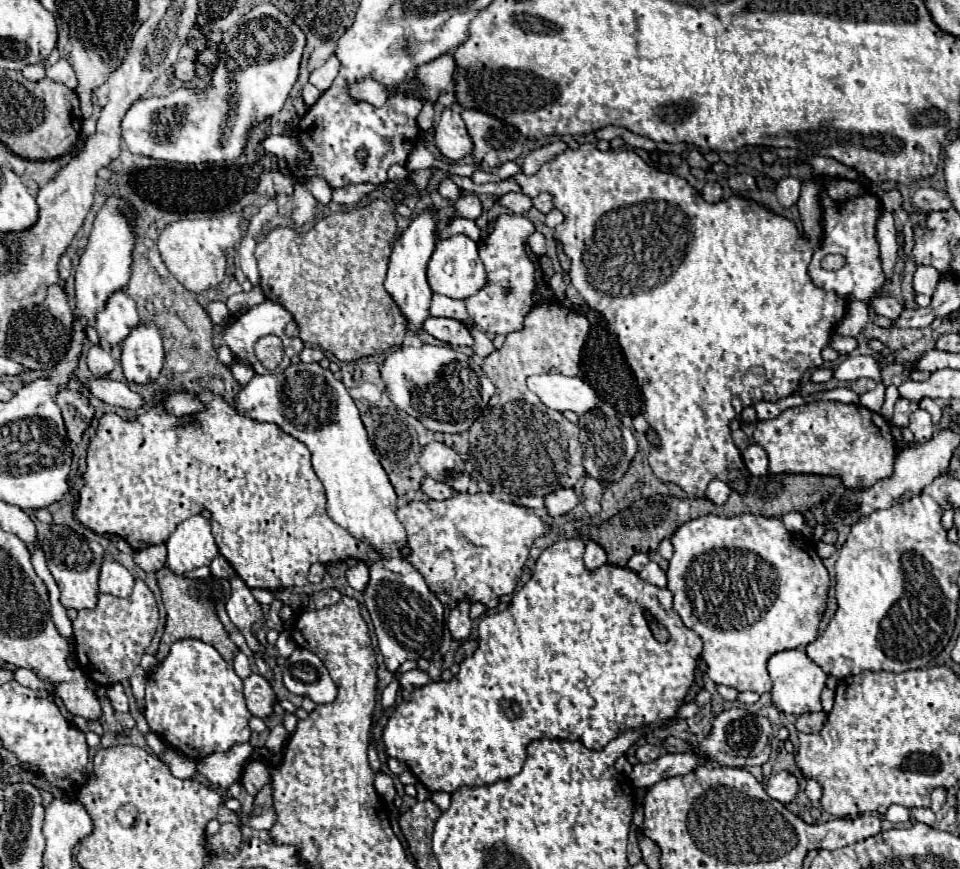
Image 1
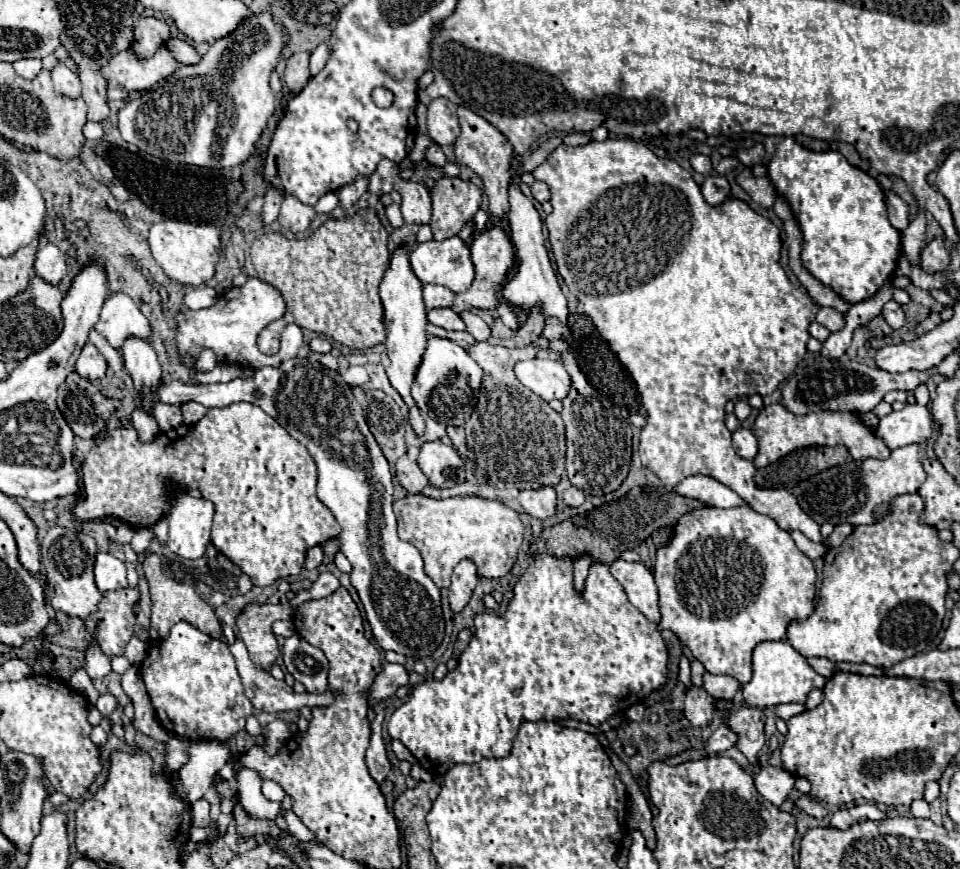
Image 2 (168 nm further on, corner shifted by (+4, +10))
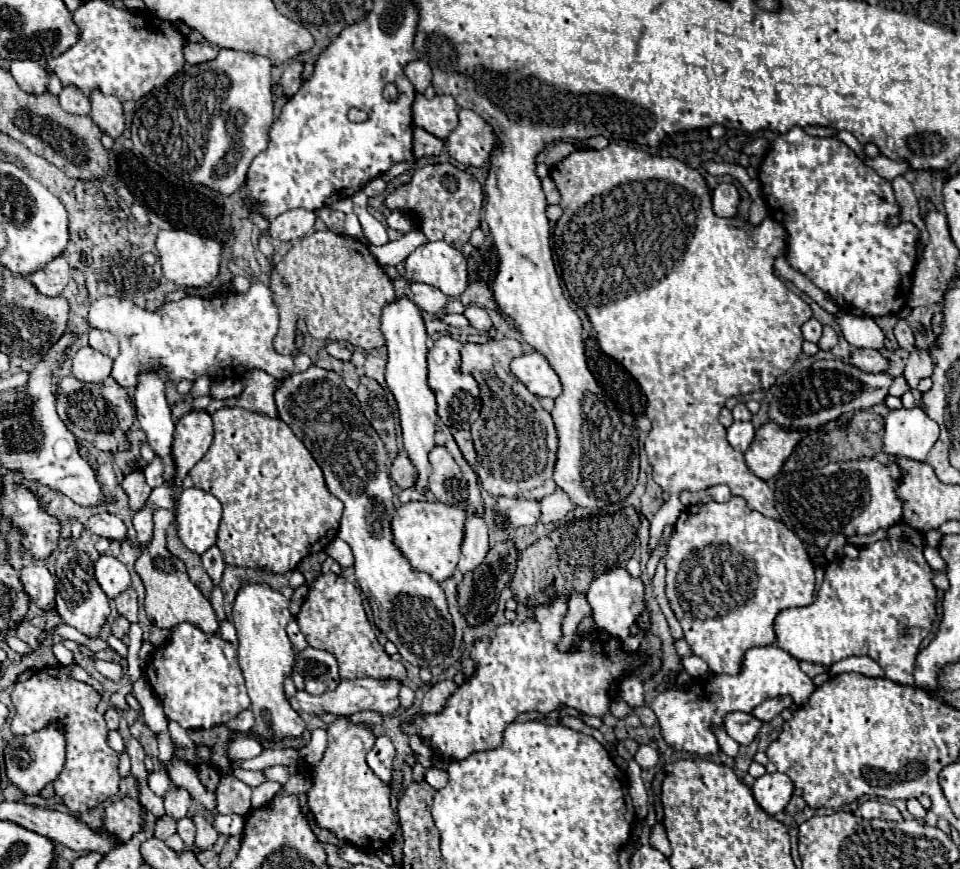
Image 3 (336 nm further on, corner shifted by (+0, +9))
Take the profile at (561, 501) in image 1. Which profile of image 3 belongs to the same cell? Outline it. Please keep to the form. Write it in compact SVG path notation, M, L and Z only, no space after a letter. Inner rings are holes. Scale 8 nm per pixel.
M498 498L498 514L514 526L532 526L540 520L540 502L526 498Z

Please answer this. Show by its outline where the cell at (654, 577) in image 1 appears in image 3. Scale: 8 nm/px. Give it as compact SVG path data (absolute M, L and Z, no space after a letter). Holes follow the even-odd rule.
M614 568L610 572L604 572L602 576L598 576L592 584L590 590L586 592L586 598L592 606L594 612L594 622L600 630L618 636L620 640L626 640L630 636L630 628L638 622L638 618L642 616L642 612L648 608L648 600L646 600L646 588L642 578L634 578L632 574L628 574L626 568Z

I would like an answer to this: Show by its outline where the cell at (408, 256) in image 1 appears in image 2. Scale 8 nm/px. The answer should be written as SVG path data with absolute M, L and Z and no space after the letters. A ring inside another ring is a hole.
M400 247L396 249L396 253L392 255L390 267L380 283L380 301L384 307L384 327L386 327L386 353L390 359L390 365L386 367L386 375L392 383L392 387L400 393L400 397L404 399L404 403L408 405L408 421L416 433L416 437L422 437L422 433L426 431L426 423L424 417L416 405L416 401L410 395L410 387L416 375L416 369L422 361L424 349L426 349L426 309L424 309L424 301L422 301L422 283L418 281L418 277L414 275L410 261L408 261L408 247Z

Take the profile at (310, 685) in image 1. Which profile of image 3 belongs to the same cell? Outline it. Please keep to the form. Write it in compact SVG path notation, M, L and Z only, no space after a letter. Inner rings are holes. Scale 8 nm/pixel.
M312 646L296 654L296 672L304 676L306 692L310 694L324 694L340 684L336 658L330 652Z

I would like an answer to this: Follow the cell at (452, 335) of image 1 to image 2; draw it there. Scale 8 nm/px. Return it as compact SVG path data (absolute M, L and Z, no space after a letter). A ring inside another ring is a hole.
M432 309L432 311L428 311L428 321L432 325L452 329L452 331L464 331L466 329L466 325L460 319L460 315L454 313L452 309Z

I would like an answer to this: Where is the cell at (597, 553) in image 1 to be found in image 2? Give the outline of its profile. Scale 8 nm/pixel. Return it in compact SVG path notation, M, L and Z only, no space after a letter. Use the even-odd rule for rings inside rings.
M582 555L582 557L574 559L574 589L576 589L578 593L584 589L584 581L586 581L590 563L592 563L592 559L590 559L588 555Z

